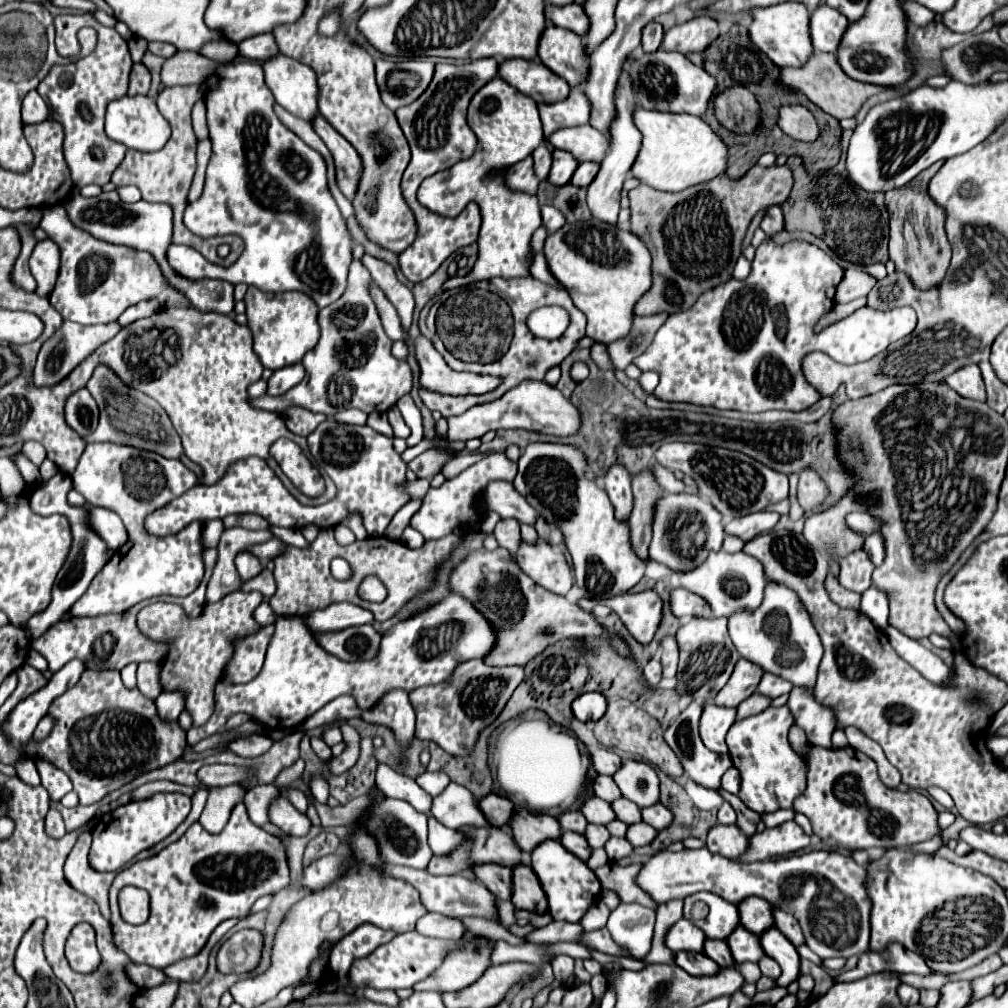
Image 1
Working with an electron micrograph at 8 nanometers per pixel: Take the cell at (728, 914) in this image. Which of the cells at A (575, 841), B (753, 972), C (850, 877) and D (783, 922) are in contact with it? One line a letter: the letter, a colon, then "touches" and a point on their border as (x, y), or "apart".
A: apart
B: apart
C: touches (712, 893)
D: apart

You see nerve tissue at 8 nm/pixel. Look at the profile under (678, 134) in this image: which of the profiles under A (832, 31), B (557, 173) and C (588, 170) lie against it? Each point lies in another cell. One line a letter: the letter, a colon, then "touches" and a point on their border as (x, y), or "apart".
A: apart
B: apart
C: apart

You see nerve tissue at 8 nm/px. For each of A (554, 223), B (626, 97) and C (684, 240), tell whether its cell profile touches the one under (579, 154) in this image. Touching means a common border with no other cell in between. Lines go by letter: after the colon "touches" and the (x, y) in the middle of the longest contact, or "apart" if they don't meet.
A: apart
B: touches (606, 151)
C: apart

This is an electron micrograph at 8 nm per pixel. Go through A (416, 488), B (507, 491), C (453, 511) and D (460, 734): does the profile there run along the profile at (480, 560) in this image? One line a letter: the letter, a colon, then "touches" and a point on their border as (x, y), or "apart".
A: apart
B: apart
C: apart
D: touches (500, 666)

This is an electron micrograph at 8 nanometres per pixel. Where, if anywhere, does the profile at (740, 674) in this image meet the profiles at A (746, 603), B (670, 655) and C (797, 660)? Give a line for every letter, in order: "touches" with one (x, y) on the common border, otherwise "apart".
A: apart
B: apart
C: touches (753, 662)

